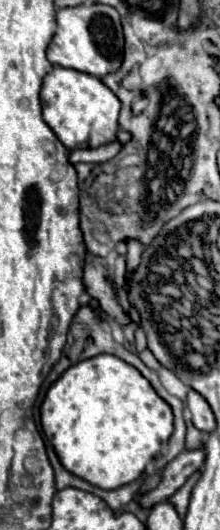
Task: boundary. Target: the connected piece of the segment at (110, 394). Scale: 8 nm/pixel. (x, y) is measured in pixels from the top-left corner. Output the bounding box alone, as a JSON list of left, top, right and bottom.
[39,354,173,490]

